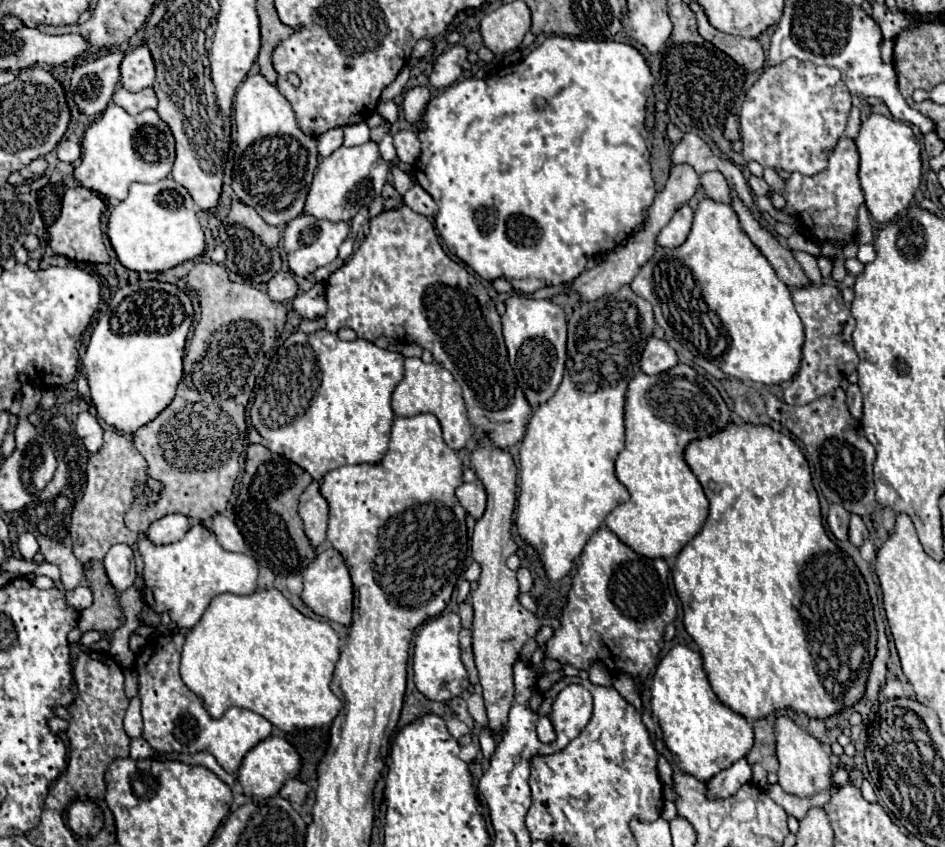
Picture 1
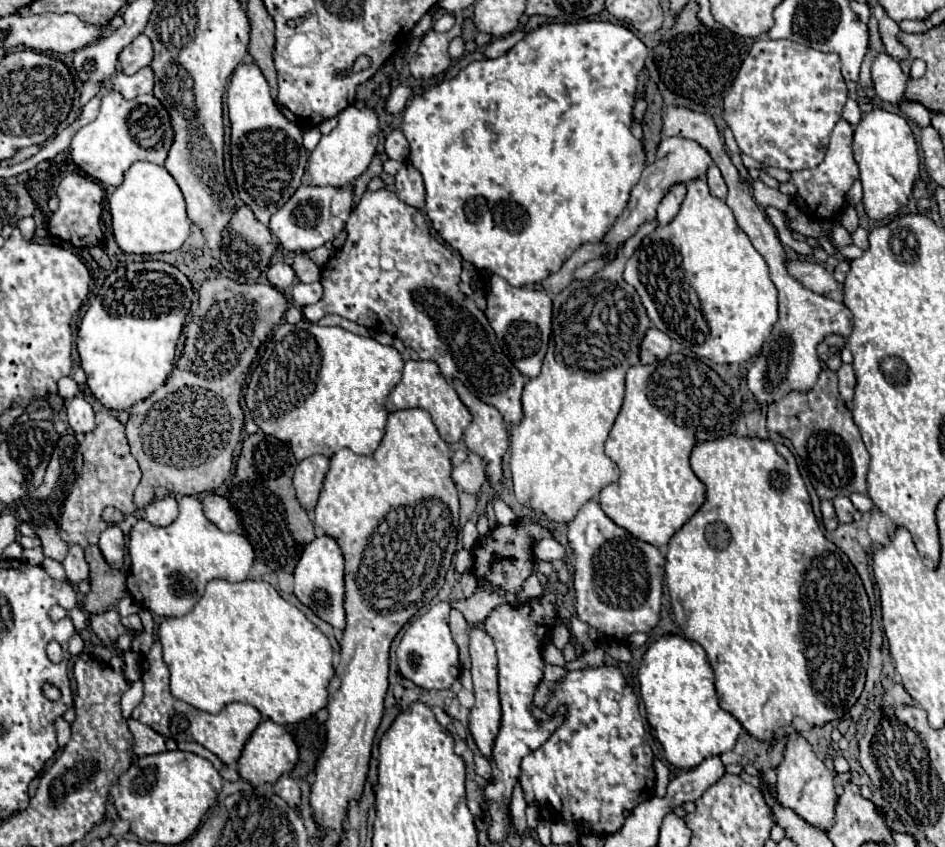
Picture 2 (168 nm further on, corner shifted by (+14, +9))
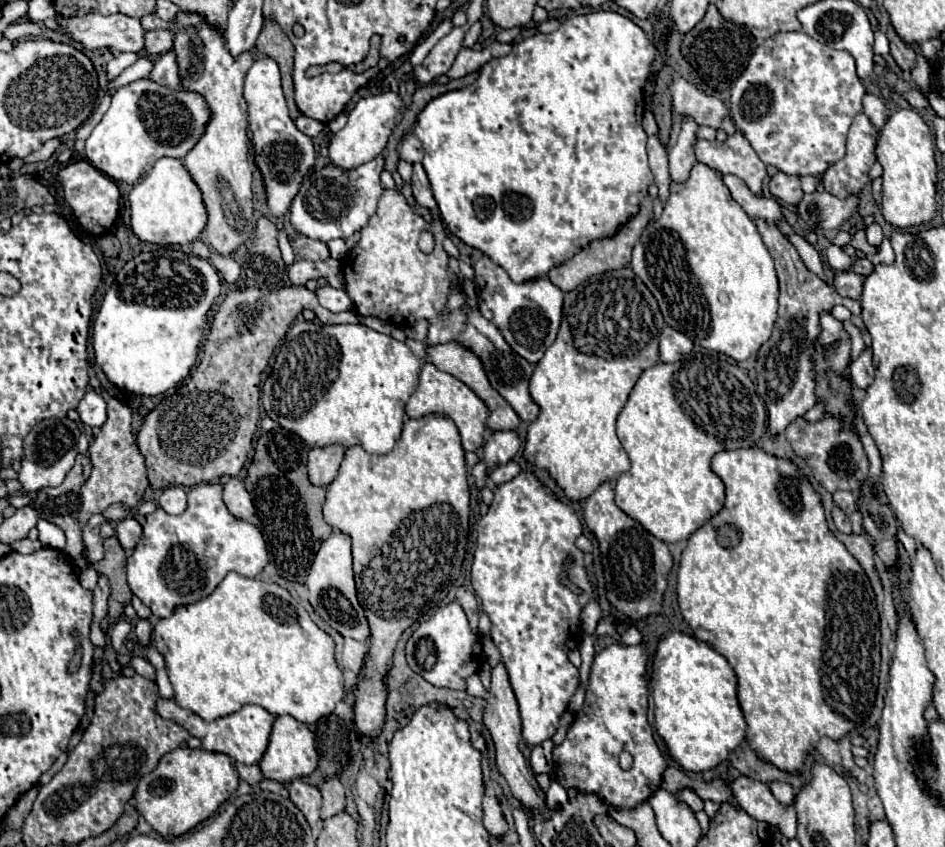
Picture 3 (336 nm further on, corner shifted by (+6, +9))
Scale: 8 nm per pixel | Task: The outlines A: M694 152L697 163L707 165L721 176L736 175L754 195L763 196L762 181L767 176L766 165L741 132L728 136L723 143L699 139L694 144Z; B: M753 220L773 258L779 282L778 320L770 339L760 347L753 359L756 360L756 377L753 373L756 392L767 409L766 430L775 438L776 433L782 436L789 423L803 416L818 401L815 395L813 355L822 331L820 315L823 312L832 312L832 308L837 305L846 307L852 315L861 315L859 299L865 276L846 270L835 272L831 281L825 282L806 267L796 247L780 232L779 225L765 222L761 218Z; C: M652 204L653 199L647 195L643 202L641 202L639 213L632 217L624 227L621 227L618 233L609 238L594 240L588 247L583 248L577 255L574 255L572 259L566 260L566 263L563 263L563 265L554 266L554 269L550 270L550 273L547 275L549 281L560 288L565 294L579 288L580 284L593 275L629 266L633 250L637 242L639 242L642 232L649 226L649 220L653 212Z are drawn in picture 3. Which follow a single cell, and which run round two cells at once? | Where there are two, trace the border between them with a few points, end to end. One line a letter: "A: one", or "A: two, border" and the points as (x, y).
A: one
B: two, border (830, 282), (833, 289), (841, 296), (858, 300)
C: one

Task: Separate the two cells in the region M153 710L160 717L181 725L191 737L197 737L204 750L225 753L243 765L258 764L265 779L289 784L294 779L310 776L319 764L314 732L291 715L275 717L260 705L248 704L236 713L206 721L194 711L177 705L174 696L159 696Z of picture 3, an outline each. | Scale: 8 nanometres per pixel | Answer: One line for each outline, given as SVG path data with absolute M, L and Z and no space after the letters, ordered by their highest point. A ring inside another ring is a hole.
M159 696L153 710L160 717L174 721L177 725L181 725L190 733L191 737L197 737L201 741L202 748L210 752L225 753L231 760L235 760L243 765L259 764L262 755L266 751L269 743L270 732L274 724L275 716L260 705L243 705L240 711L219 717L213 721L206 721L200 715L177 705L174 696L165 698Z
M291 715L275 717L270 732L269 743L260 759L258 767L265 779L289 784L297 778L304 779L316 770L319 764L315 734L307 724L300 723Z

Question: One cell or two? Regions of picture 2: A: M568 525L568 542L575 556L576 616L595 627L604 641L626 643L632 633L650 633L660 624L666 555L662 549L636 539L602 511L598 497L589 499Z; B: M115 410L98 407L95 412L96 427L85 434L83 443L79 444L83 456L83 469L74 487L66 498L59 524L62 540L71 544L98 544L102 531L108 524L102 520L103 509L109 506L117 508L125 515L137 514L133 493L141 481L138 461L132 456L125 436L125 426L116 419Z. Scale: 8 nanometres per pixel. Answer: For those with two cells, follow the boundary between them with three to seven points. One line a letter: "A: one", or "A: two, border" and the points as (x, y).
A: one
B: one

